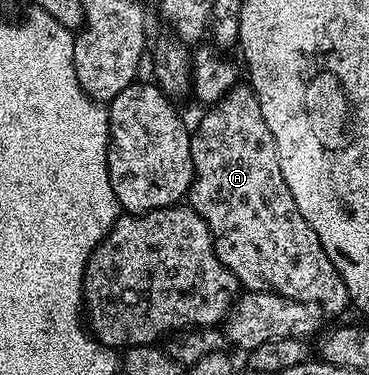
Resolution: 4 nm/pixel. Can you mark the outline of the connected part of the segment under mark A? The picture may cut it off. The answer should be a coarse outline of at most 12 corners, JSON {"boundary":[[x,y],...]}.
{"boundary":[[252,86],[190,133],[186,201],[245,290],[349,308]]}

